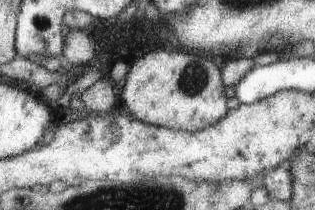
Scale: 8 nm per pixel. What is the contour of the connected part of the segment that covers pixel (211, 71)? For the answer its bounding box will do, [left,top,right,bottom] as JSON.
[121,47,229,132]

